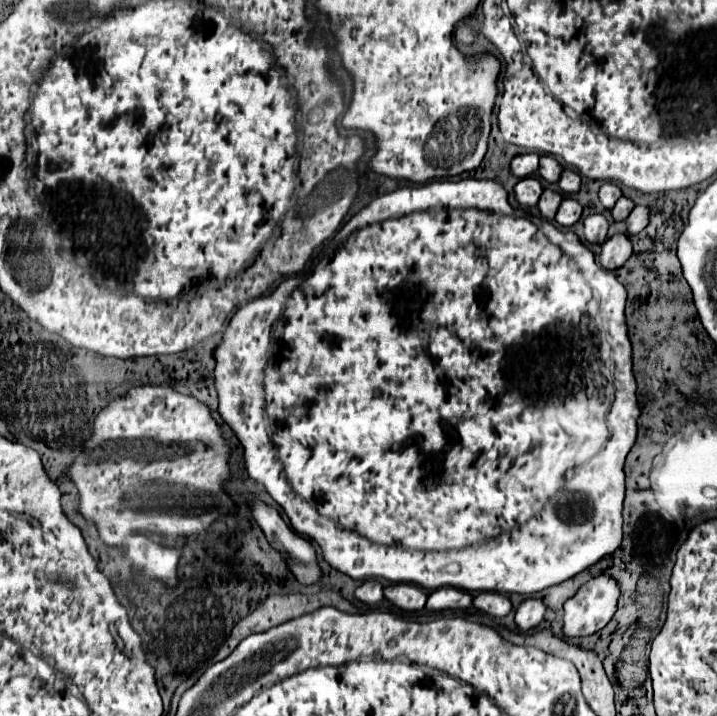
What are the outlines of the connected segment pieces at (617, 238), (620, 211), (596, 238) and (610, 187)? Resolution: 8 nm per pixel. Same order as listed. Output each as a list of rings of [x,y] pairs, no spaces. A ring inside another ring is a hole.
[[[613,235],[601,245],[599,261],[609,271],[623,267],[629,257],[631,257],[631,241],[627,235]]]
[[[621,197],[621,199],[615,203],[615,207],[611,209],[611,217],[613,217],[615,221],[625,221],[625,219],[629,217],[629,213],[631,213],[633,207],[635,207],[635,203],[633,203],[631,199]]]
[[[589,215],[583,219],[583,233],[587,243],[601,245],[607,239],[607,229],[609,229],[609,223],[603,215]]]
[[[603,183],[601,189],[599,189],[599,199],[601,199],[601,203],[603,203],[605,209],[611,209],[613,203],[615,203],[621,195],[623,195],[621,189],[619,189],[617,185],[613,185],[613,183]]]

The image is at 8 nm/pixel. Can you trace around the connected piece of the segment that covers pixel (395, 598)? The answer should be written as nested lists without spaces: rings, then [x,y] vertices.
[[[393,583],[385,587],[385,597],[403,611],[419,611],[427,601],[427,593],[411,583]]]

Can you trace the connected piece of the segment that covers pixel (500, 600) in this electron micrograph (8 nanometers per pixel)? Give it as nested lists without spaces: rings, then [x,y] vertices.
[[[477,593],[473,599],[473,607],[491,617],[505,617],[511,611],[511,601],[507,595],[499,593]]]

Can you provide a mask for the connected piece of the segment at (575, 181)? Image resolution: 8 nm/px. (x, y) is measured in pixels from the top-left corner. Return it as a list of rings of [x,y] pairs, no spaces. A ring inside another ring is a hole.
[[[565,169],[565,171],[561,173],[561,179],[559,179],[557,185],[559,185],[559,189],[565,191],[565,193],[577,193],[579,187],[581,187],[581,177],[579,177],[575,171]]]

